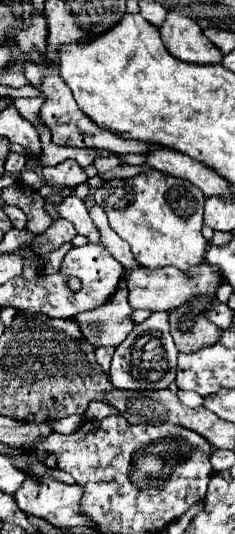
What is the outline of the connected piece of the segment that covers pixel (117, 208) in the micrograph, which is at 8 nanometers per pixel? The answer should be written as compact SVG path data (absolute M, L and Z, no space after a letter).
M142 171L130 179L112 179L102 183L96 193L94 193L96 203L106 211L110 227L130 243L132 253L136 261L148 269L158 269L164 265L174 265L182 271L186 271L192 265L204 263L204 249L206 249L206 239L202 237L202 213L204 213L204 195L198 187L188 183L186 179L172 177L162 171Z

